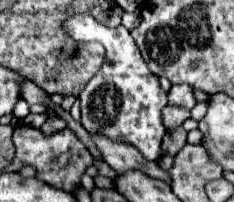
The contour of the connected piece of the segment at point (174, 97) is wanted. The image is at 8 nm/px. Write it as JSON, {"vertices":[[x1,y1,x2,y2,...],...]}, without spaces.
{"vertices":[[186,83,172,85,172,89,168,91,168,105,180,105,180,107,192,109,196,105,194,89,190,85,186,85]]}

